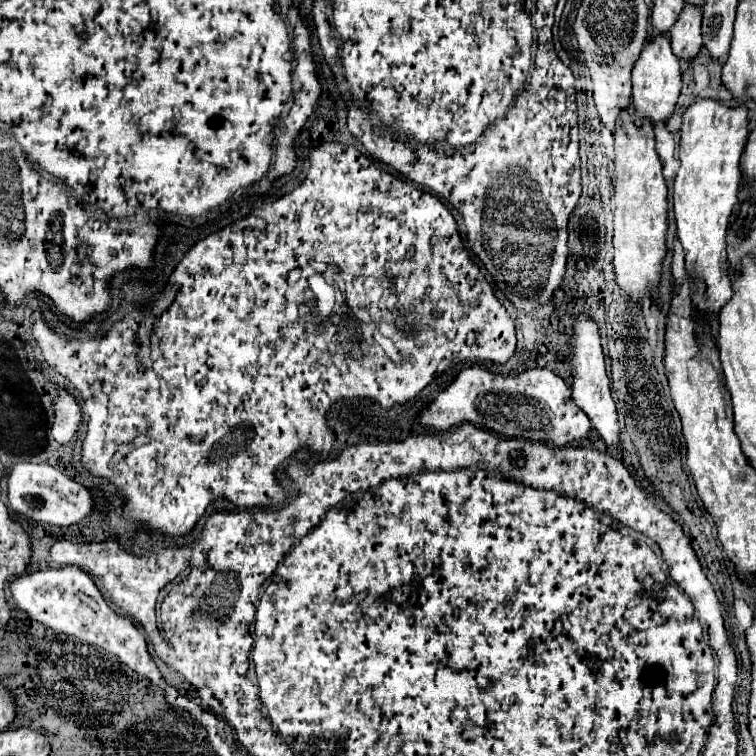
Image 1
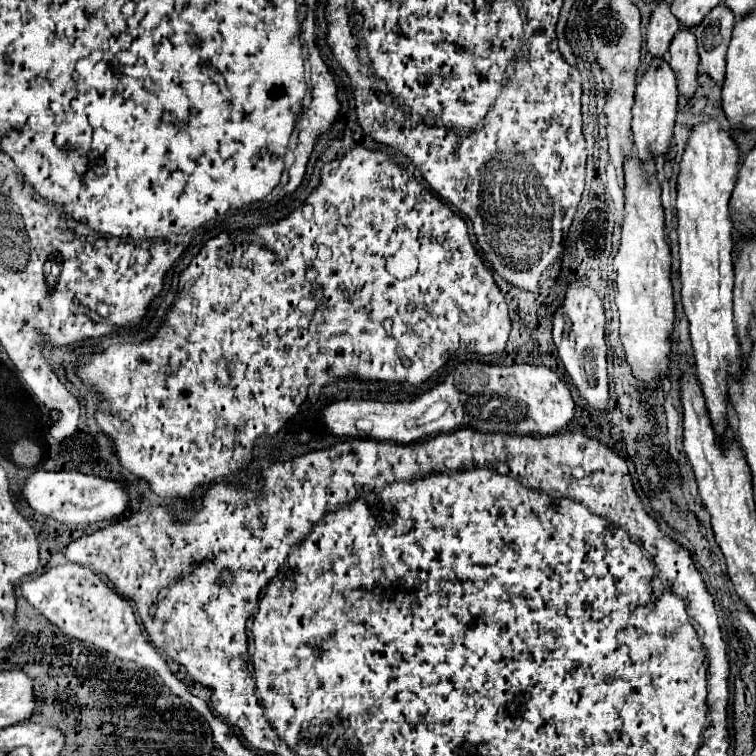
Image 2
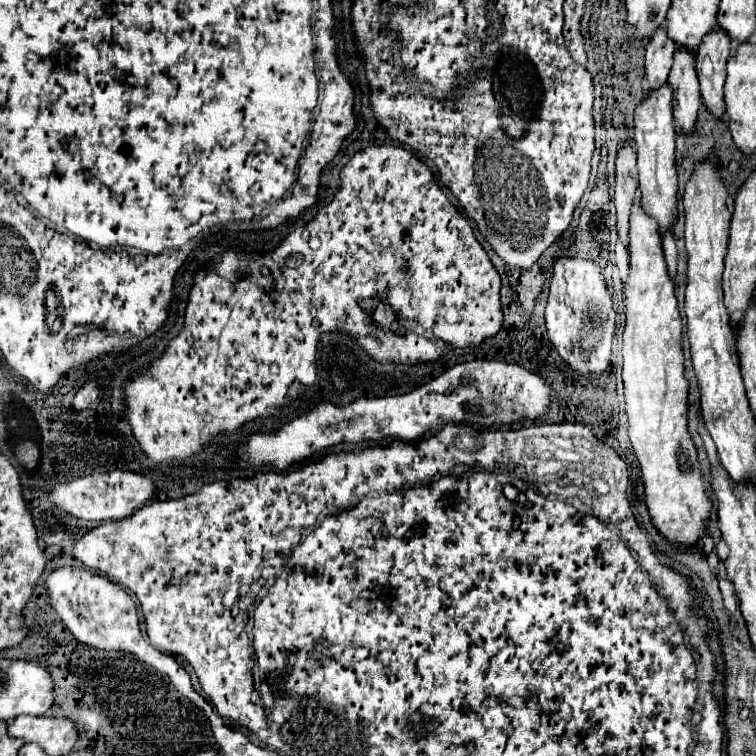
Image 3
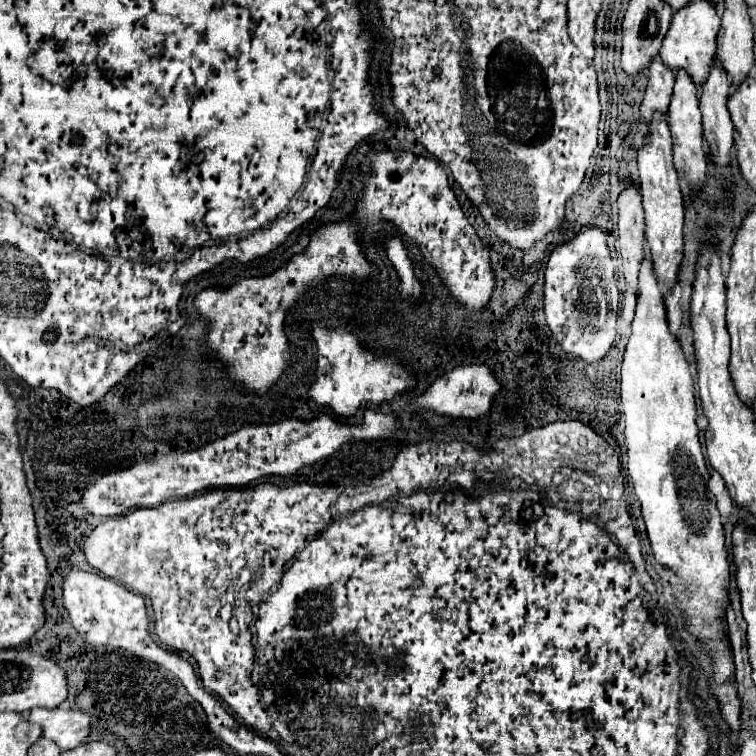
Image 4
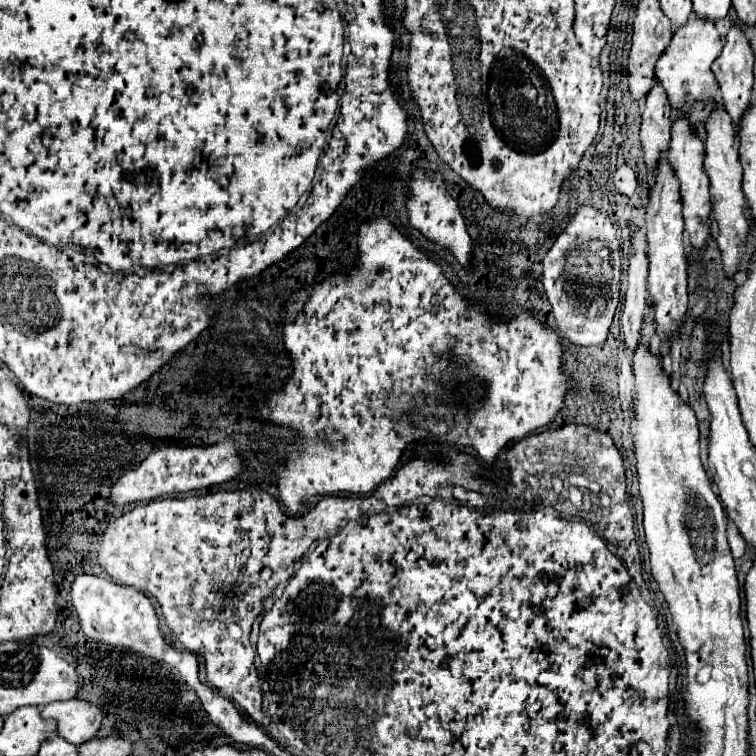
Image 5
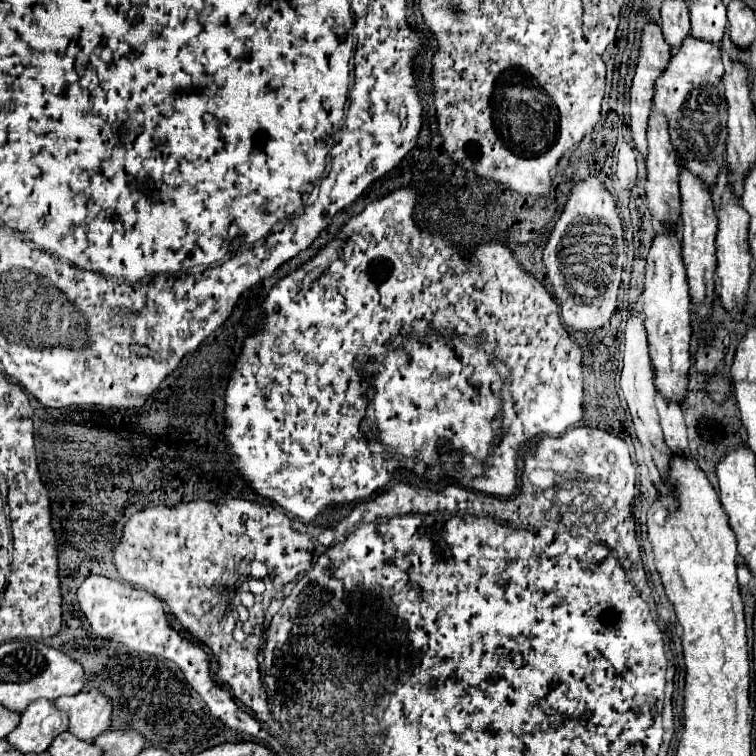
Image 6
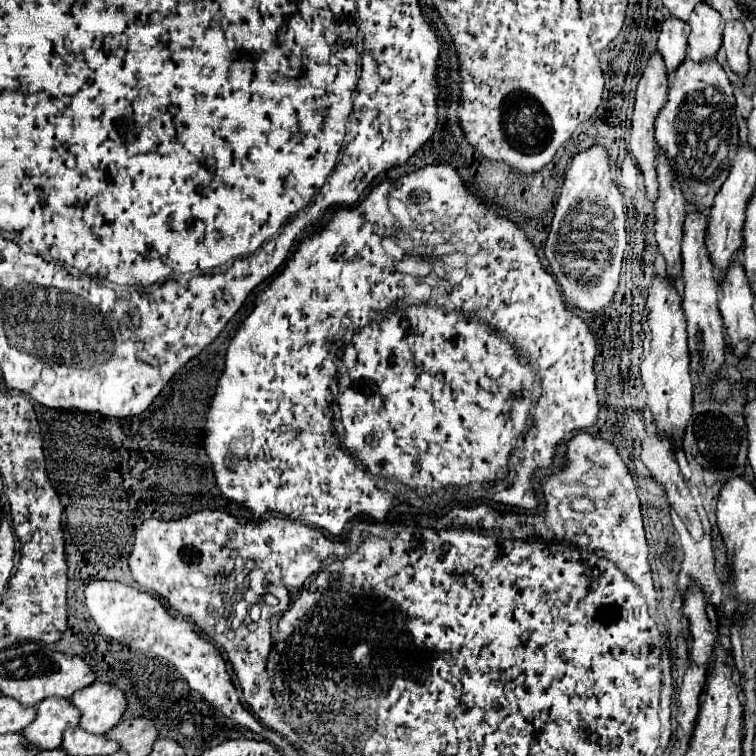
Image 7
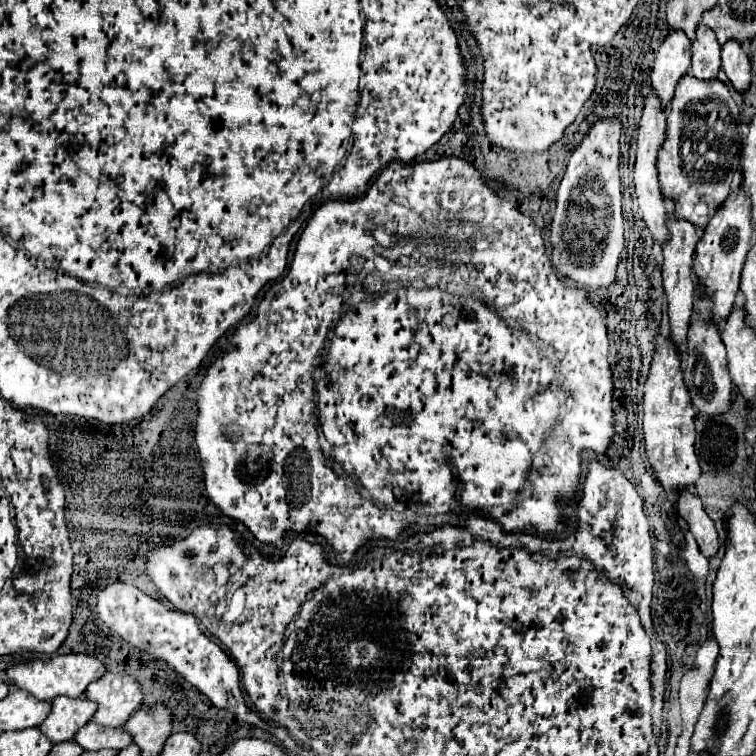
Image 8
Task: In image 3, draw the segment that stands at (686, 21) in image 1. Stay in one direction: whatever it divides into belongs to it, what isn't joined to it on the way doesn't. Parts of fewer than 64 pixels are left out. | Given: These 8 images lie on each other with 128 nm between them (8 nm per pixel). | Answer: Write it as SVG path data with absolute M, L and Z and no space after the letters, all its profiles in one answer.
M686 48L674 52L674 64L668 78L668 84L674 92L674 122L680 134L692 134L698 108L702 104L700 86L694 70L694 56Z

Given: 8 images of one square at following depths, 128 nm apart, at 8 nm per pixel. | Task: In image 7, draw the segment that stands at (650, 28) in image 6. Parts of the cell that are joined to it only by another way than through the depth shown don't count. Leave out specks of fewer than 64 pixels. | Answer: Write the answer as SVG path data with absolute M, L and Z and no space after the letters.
M654 54L638 82L636 90L636 106L634 106L634 116L632 116L632 138L630 138L630 150L632 156L636 158L636 164L640 172L644 174L644 186L646 186L646 198L654 204L658 196L658 182L656 182L656 144L654 144L654 122L658 118L660 108L666 104L666 92L668 92L668 76L666 70L662 68L662 58L660 54Z

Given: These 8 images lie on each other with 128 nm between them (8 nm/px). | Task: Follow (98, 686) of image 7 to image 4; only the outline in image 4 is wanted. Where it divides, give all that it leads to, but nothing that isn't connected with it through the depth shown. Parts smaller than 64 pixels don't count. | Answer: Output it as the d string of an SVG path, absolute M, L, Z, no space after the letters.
M32 708L30 722L44 728L44 736L54 740L62 750L72 750L90 734L90 716L72 708Z

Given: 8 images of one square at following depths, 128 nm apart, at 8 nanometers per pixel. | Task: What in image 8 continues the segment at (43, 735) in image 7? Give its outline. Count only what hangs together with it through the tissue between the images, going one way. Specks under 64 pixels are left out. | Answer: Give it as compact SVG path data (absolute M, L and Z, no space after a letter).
M58 696L52 700L52 712L40 724L40 730L54 744L62 740L72 740L74 732L92 720L96 708L98 706L88 698Z

